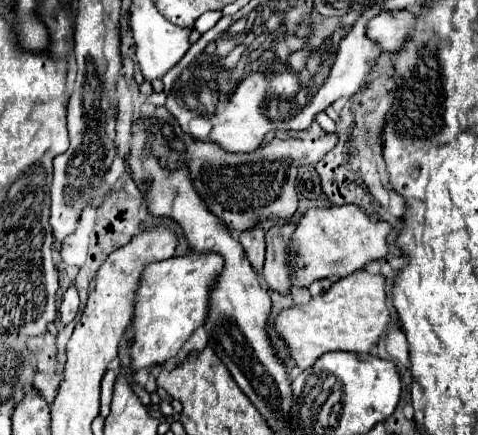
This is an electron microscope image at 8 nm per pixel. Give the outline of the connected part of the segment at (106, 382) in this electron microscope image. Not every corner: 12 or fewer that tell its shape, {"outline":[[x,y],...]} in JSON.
{"outline":[[119,365],[109,369],[101,383],[101,415],[109,415]]}

